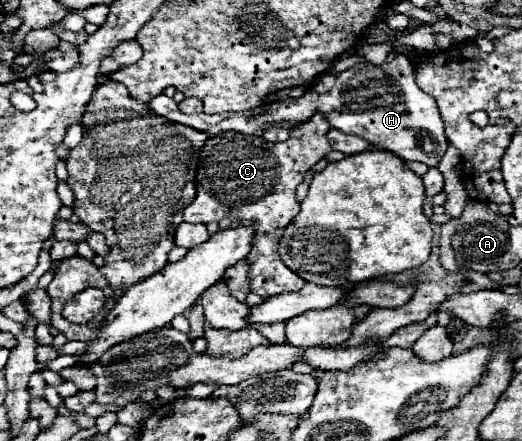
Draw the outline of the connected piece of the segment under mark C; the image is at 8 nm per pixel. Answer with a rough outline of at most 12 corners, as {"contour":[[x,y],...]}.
{"contour":[[325,116],[285,142],[215,136],[185,222],[255,232],[251,292],[303,288],[279,258],[295,190],[331,152]]}

